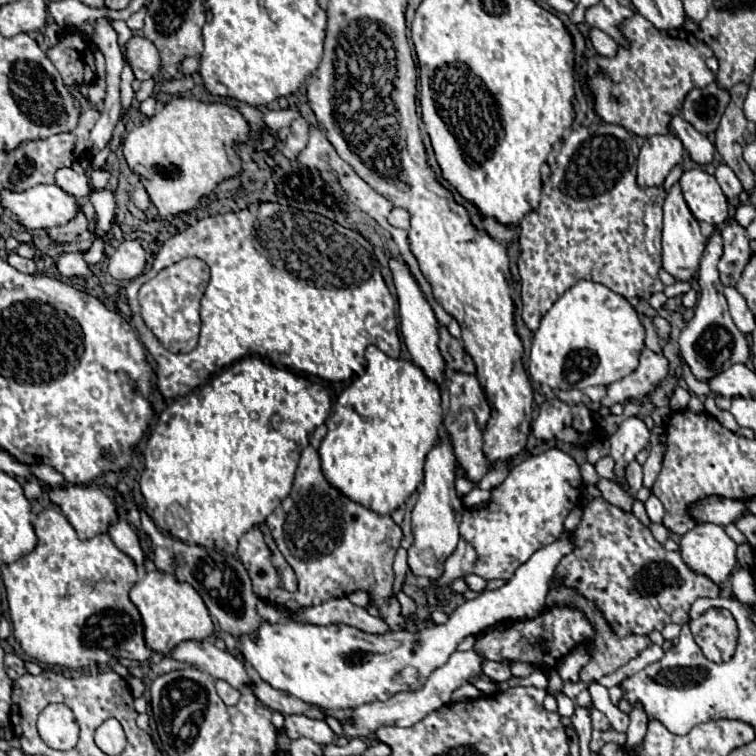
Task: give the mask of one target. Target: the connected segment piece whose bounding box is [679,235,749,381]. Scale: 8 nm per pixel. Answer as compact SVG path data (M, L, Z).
M711 235L707 239L705 253L699 263L699 277L697 277L699 299L695 305L695 315L685 325L685 329L681 331L681 337L679 337L681 357L691 367L691 373L701 381L707 381L709 377L729 369L729 365L733 365L733 363L747 363L747 359L749 359L747 339L735 327L731 313L729 313L727 299L723 295L723 283L719 279L719 269L717 269L721 255L723 255L723 239L721 239L721 235Z

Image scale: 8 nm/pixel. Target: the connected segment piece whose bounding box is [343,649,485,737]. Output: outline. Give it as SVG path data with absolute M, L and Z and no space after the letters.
M475 649L471 651L455 651L449 661L441 667L437 667L425 681L425 685L417 691L401 691L393 697L389 697L387 701L375 701L375 703L367 703L361 705L357 709L353 709L353 713L349 715L349 719L353 719L351 725L343 723L343 733L347 737L365 737L375 733L375 729L383 727L383 725L393 725L393 727L411 727L417 721L421 721L425 715L437 711L443 705L451 703L451 695L457 687L473 681L475 677L479 677L483 673L483 663L485 657L481 653L477 653Z

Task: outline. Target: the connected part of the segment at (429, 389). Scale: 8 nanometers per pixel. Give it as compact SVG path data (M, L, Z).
M369 345L365 359L367 367L364 375L357 377L351 387L337 397L335 411L327 421L329 431L319 447L321 471L329 485L339 489L353 503L361 503L377 515L389 515L411 493L415 493L417 485L423 481L423 461L439 437L439 425L443 419L441 395L439 387L411 361L391 359L375 345Z

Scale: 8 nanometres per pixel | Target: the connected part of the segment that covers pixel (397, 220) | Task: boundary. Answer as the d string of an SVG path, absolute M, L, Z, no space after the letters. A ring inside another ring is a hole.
M395 207L391 213L389 213L389 223L393 227L401 227L401 229L409 229L409 213L405 209L399 209Z

